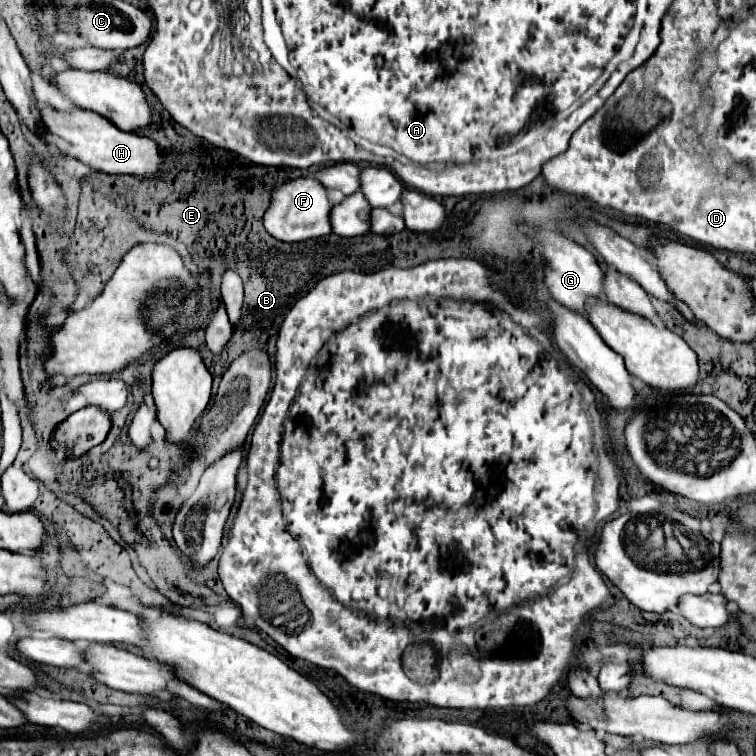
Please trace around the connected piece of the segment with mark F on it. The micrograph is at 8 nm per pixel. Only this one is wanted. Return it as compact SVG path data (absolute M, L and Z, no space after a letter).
M295 178L271 190L271 202L263 214L263 226L273 238L283 242L319 238L331 234L329 210L331 202L327 200L327 192L319 182L315 182L315 178Z

